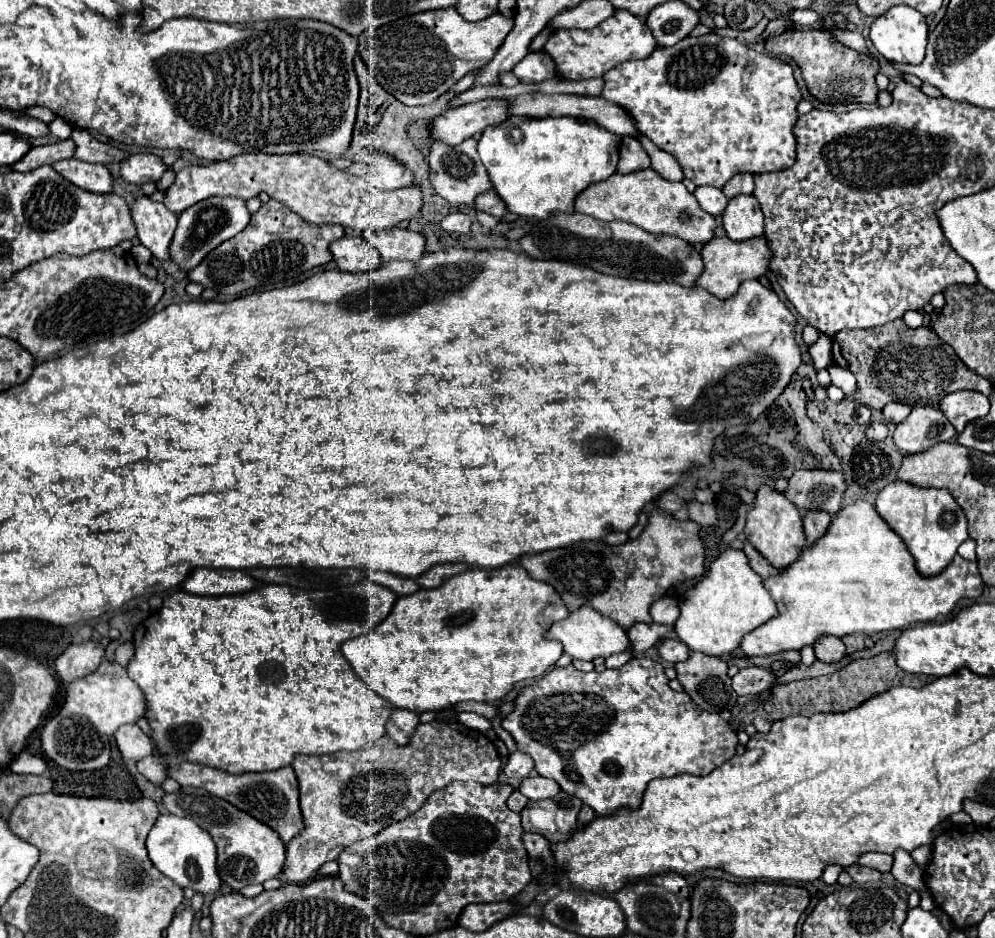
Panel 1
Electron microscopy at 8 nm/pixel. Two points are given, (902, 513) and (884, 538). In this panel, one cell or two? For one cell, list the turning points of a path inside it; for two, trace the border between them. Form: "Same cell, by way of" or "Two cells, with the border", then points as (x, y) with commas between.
Two cells, with the border (873, 501), (877, 514), (905, 543), (909, 554), (914, 558), (917, 572), (921, 576), (938, 576), (957, 555)

